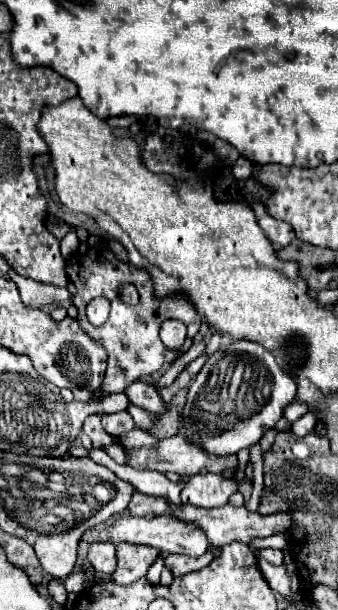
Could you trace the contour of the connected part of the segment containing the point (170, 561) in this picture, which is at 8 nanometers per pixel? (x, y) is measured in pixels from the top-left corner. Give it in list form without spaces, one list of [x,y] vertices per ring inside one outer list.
[[[208,546],[208,552],[204,556],[198,556],[198,558],[192,558],[192,556],[168,556],[164,560],[164,564],[172,570],[174,576],[184,576],[184,574],[190,574],[190,572],[196,572],[196,570],[202,570],[204,566],[208,566],[214,558],[214,550],[216,546]]]

